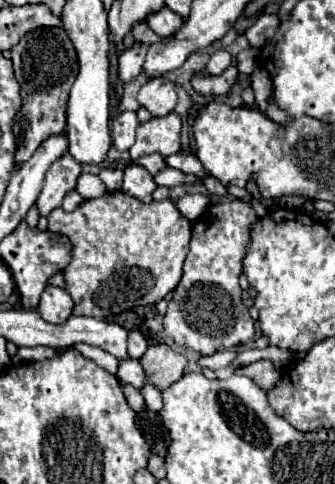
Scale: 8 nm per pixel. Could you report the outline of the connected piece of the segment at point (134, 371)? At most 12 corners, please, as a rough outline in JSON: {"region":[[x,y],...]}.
{"region":[[120,361],[116,377],[134,387],[146,385],[138,361]]}

